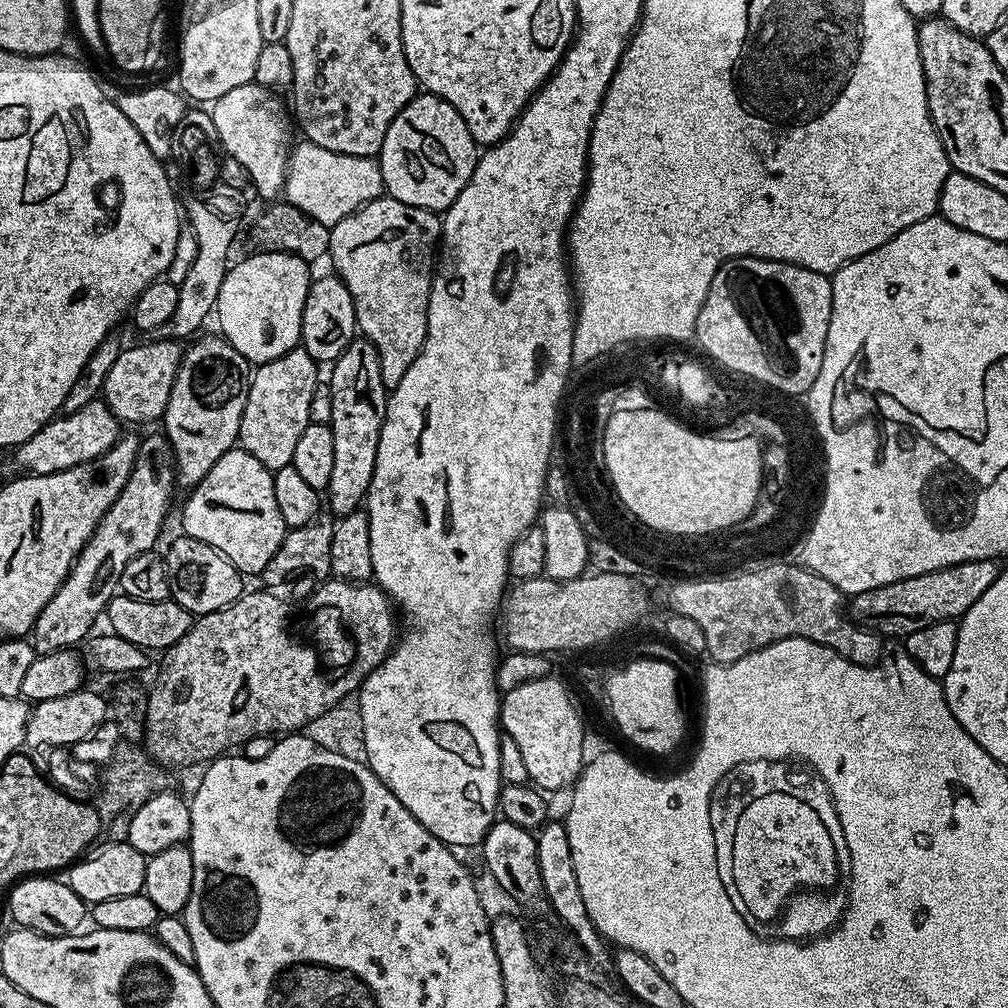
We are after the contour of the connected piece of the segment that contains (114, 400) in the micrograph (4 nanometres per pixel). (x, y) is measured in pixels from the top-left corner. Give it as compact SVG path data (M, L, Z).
M159 338L120 351L118 362L114 362L110 374L106 374L102 393L102 399L113 415L125 425L152 424L155 420L157 423L166 410L166 402L170 402L170 390L178 374L181 355L181 341Z

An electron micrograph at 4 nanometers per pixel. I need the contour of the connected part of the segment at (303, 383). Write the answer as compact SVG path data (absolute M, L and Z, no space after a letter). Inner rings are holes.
M297 346L253 371L238 444L254 454L262 466L275 470L292 463L294 446L298 446L298 438L302 438L302 430L310 422L310 398L314 398L318 383L316 368L318 361L310 358L304 347Z

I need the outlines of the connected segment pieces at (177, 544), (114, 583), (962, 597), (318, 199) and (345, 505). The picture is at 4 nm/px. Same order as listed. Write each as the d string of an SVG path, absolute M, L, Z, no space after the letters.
M183 534L163 553L164 565L168 571L168 581L172 591L171 599L178 602L193 617L199 618L228 608L246 591L245 577L218 550L193 536Z
M163 434L143 437L138 446L130 478L110 510L98 522L94 534L82 546L78 558L62 586L46 602L42 614L36 620L34 647L37 653L62 652L77 647L76 643L89 639L96 619L101 619L113 596L120 587L120 575L126 570L130 558L146 554L157 546L156 539L164 528L168 507L172 504L172 492L177 491L176 477L178 465L176 454L172 451L168 437Z
M979 560L918 574L914 578L902 578L851 597L850 615L861 628L868 628L881 638L903 638L914 634L914 630L922 630L922 626L934 626L934 622L964 616L966 610L970 610L970 606L974 606L974 602L978 602L986 590L990 590L1000 569L1001 565L995 560Z
M311 142L303 143L297 143L291 150L282 193L283 199L289 204L298 206L298 210L318 218L318 222L331 226L342 222L342 218L346 218L351 212L358 211L362 205L369 204L371 200L377 200L379 196L385 195L382 170L373 157L338 154L334 150L326 150Z
M353 340L352 345L334 361L331 368L332 380L329 379L327 385L334 402L330 425L334 434L334 471L330 473L326 489L326 508L333 517L339 518L361 511L368 497L389 393L380 374L380 355L369 340Z

